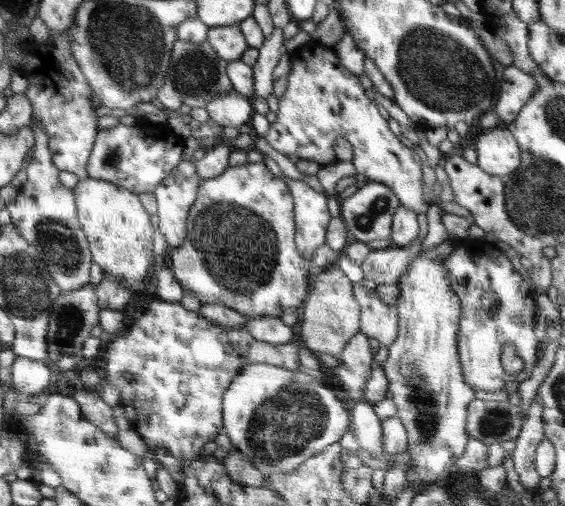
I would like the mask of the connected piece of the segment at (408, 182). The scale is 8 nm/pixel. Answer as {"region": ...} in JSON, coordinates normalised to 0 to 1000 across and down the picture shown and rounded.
{"region":[[[552,79],[513,105],[515,144],[512,166],[494,196],[490,239],[476,249],[476,261],[467,271],[473,283],[501,304],[522,304],[529,312],[554,316],[570,326],[596,320],[589,289],[596,275],[612,275],[623,287],[623,318],[632,344],[646,344],[653,358],[685,366],[706,391],[708,405],[729,413],[735,421],[754,421],[758,401],[749,391],[745,374],[747,326],[745,314],[733,294],[717,289],[706,273],[692,261],[667,211],[667,204],[646,190],[646,174],[635,152],[618,142],[600,121],[595,103],[575,89],[565,89]]]}

